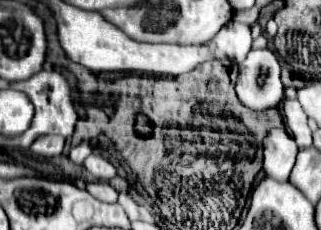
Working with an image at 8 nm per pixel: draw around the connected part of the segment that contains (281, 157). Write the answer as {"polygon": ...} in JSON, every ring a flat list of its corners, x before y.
{"polygon":[[274,128,264,138,264,162,262,170,274,180,288,180,296,162,298,146,284,128]]}

